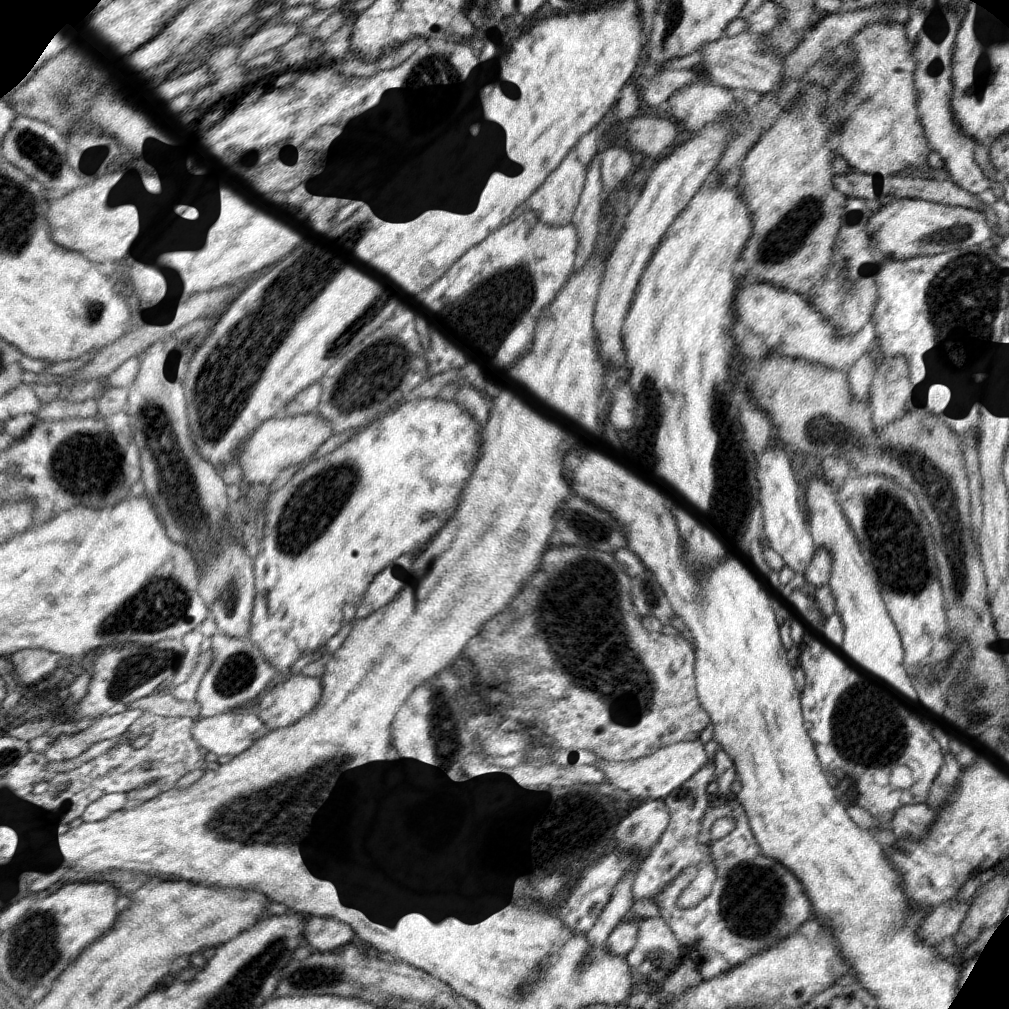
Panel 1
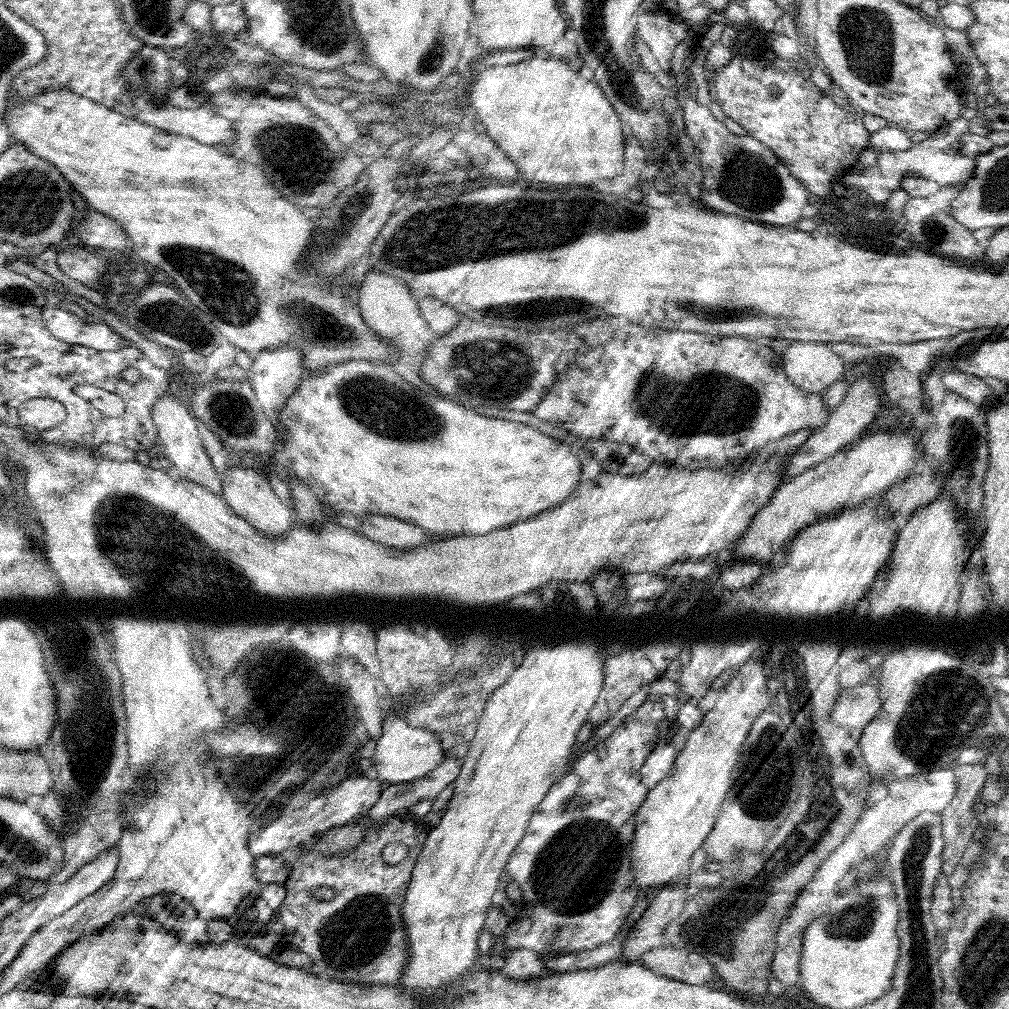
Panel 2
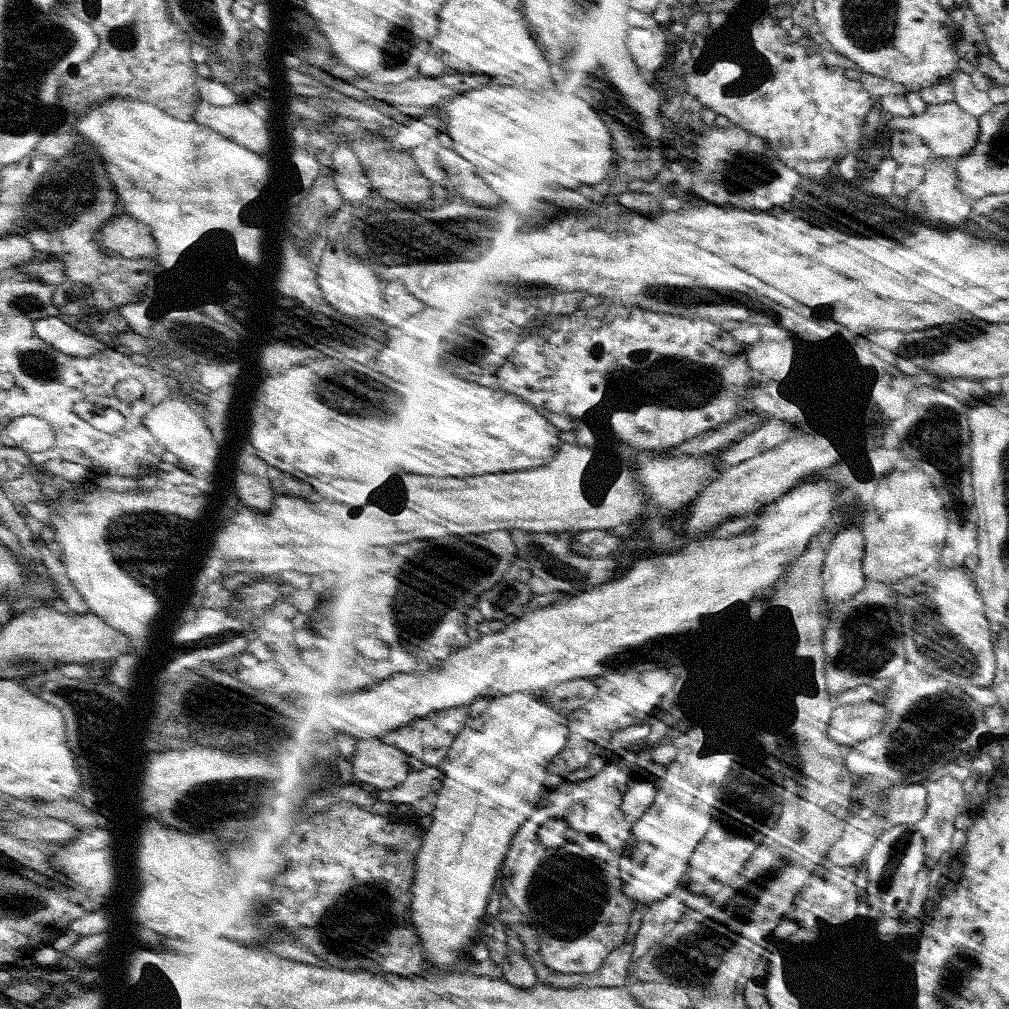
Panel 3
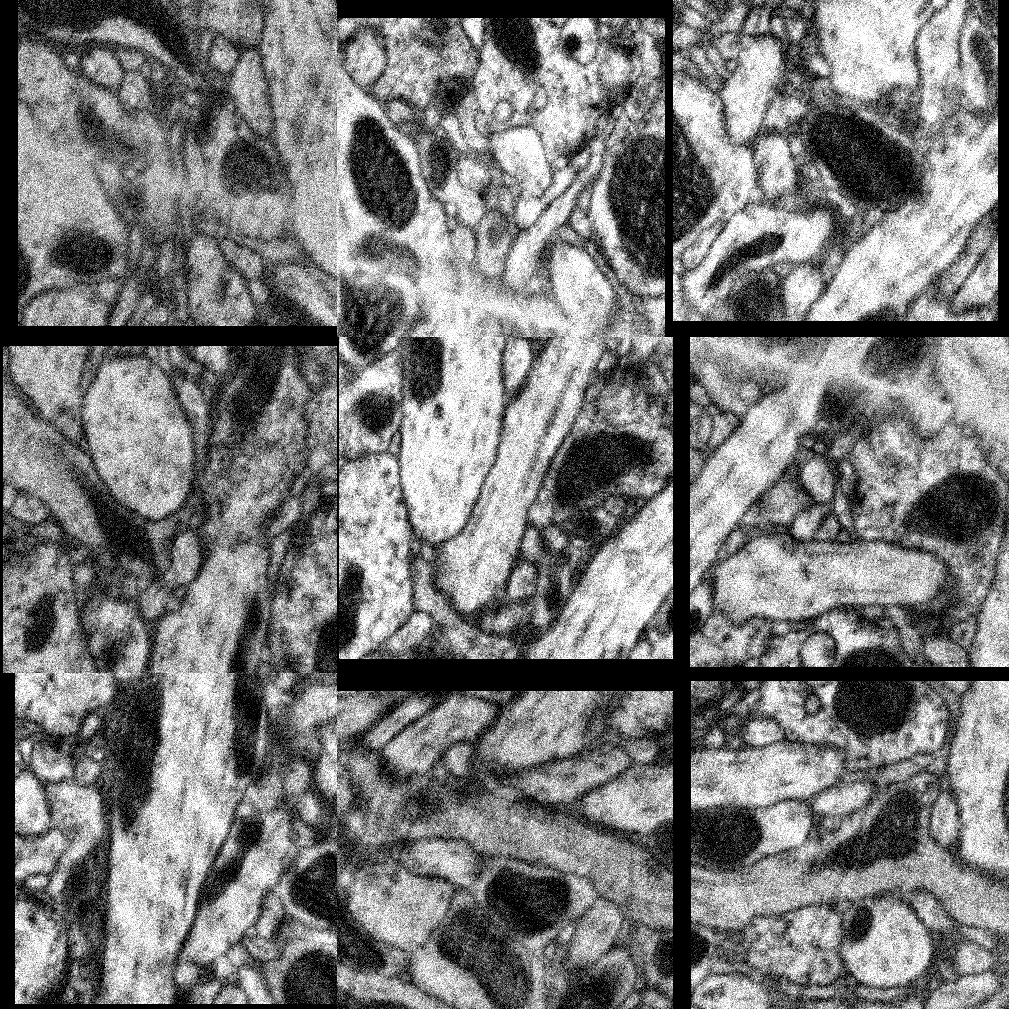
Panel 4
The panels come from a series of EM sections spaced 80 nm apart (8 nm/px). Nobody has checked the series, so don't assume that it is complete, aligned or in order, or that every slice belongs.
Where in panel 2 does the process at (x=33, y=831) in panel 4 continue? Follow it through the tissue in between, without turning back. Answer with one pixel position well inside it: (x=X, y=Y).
(x=941, y=160)

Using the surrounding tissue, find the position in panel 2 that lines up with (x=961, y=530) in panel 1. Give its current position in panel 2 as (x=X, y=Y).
(x=820, y=837)

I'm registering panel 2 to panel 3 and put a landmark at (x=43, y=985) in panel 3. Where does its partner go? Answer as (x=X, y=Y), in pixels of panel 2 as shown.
(x=3, y=950)

